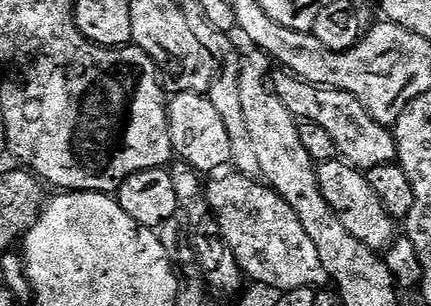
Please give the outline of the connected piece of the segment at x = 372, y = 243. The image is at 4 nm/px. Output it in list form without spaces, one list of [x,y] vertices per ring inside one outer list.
[[[340,158],[323,161],[318,171],[322,194],[335,212],[340,213],[346,230],[350,230],[350,234],[370,250],[378,254],[387,253],[388,247],[398,238],[398,224],[386,210],[386,206],[382,206],[378,194],[374,194],[367,175]]]

